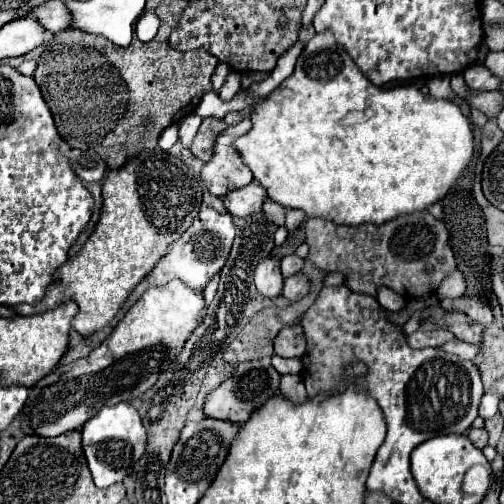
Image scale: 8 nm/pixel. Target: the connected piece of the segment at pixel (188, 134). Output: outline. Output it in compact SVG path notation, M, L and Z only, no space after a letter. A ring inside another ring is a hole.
M196 113L188 115L186 119L182 119L182 121L178 123L178 125L180 125L180 141L184 143L184 147L186 147L186 149L188 149L188 147L190 147L190 143L194 141L194 135L196 135L196 131L198 131L200 123L202 123L202 117L198 117Z

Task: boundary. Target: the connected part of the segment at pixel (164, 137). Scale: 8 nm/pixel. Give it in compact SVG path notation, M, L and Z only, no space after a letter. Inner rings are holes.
M170 125L170 127L166 127L166 129L164 129L164 133L160 135L158 145L160 145L160 149L168 151L176 141L178 141L178 129L176 129L176 125Z

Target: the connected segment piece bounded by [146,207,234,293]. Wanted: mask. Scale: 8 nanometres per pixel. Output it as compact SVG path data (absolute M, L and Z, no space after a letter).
M202 207L196 215L190 229L184 231L180 239L176 239L170 245L170 251L162 255L162 259L154 265L154 269L146 275L150 285L164 287L170 283L170 279L180 279L190 289L204 293L208 281L226 265L226 259L230 257L230 249L234 243L234 223L230 213L218 213L212 207Z

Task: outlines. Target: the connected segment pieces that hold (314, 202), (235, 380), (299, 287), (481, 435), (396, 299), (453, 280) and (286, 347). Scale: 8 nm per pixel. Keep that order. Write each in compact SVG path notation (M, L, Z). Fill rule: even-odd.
M330 31L316 33L306 43L290 79L286 79L286 83L282 87L278 87L278 91L272 91L270 95L266 95L266 99L262 99L262 103L258 103L258 107L254 107L254 111L250 111L250 121L252 121L252 129L246 135L238 137L232 143L232 147L236 151L240 151L242 161L252 169L254 179L266 189L268 197L286 209L302 209L308 217L320 215L338 225L360 225L360 223L380 225L380 223L394 219L396 215L406 215L406 213L426 209L428 205L440 201L450 191L450 187L458 181L458 177L462 175L462 171L466 169L466 165L470 163L472 153L474 153L472 127L470 127L468 119L462 115L462 111L458 109L458 105L454 105L452 101L446 101L446 99L434 99L432 95L424 95L412 85L392 87L392 89L380 89L380 87L372 85L370 81L364 79L362 71L358 71L356 63L346 53L346 49L338 47L338 43L334 43L334 37L330 35Z
M254 359L254 361L242 363L234 369L230 379L226 379L222 385L218 385L214 391L210 391L206 395L204 417L242 425L244 421L248 421L250 413L256 407L260 407L266 399L270 399L272 395L278 393L278 385L280 385L280 373L270 365L268 359Z
M302 273L298 275L292 275L284 281L284 289L282 289L282 295L288 299L288 301L298 301L302 299L306 293L310 291L310 279Z
M470 429L468 431L468 439L478 447L478 449L484 449L488 445L488 435L484 429Z
M378 287L376 299L388 311L400 311L400 309L406 307L406 299L402 295L398 295L398 293L392 293L388 287Z
M456 269L452 275L446 277L446 281L440 283L438 287L438 297L440 299L446 299L446 297L462 297L466 293L466 281L464 281L464 275Z
M290 325L284 327L274 339L274 353L282 357L300 357L306 351L306 339L304 339L304 329L300 325Z

